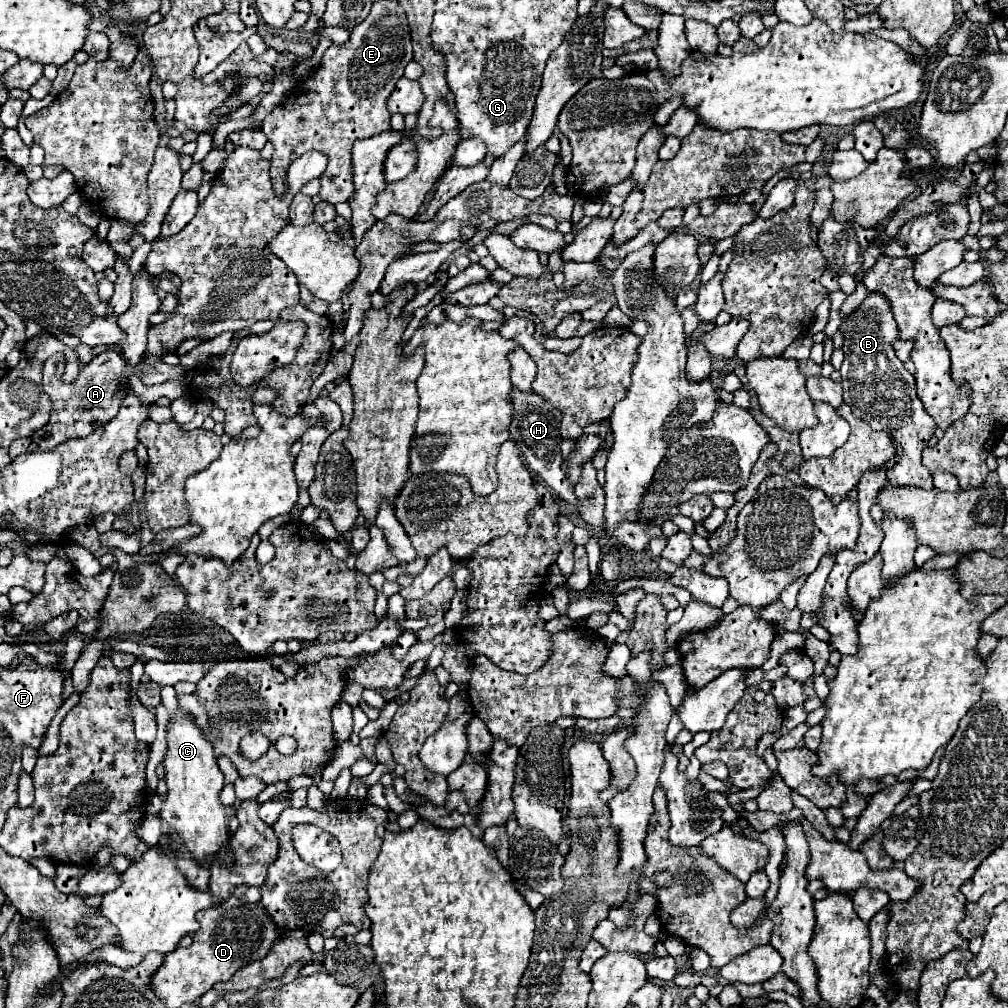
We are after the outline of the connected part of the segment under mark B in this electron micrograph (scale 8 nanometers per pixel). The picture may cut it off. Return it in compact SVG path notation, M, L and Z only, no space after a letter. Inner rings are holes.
M869 294L863 304L857 308L853 316L843 320L845 344L843 354L845 362L841 366L841 386L843 386L843 402L851 406L853 414L865 420L873 430L889 432L893 440L897 440L903 448L899 462L887 472L887 484L891 486L919 486L933 488L933 478L927 468L921 464L921 452L933 436L937 424L925 412L921 400L915 392L915 378L909 370L905 370L903 362L895 356L893 342L899 332L895 328L895 318L891 306L883 296Z

